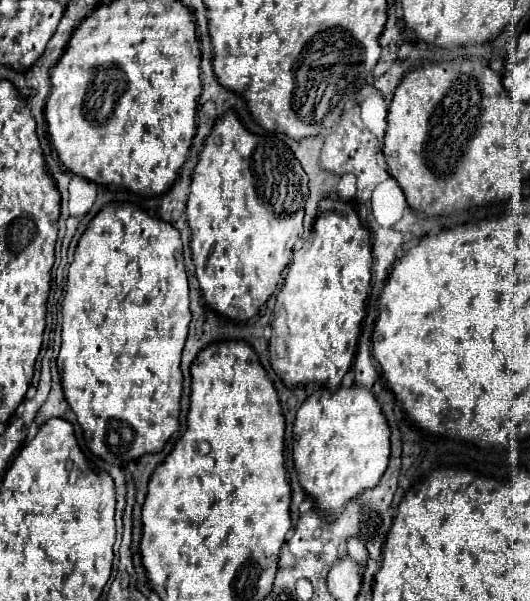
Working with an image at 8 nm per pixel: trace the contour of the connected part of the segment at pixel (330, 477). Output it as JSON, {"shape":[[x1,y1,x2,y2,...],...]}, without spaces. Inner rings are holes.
{"shape":[[352,384,350,388,340,386,338,390,328,390,320,386,312,396,304,400,298,408,294,422,294,462,298,470,298,478,308,496,314,498,316,506,322,508,328,516,336,516,348,500,352,500,358,492,372,488,378,484,382,474,386,472,390,456,390,426,382,412,382,404,376,394,360,384]]}

